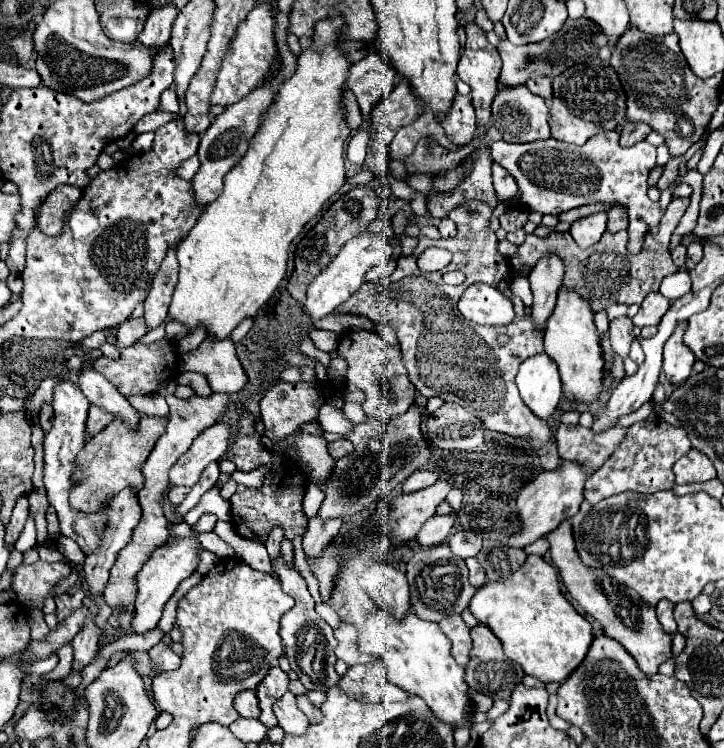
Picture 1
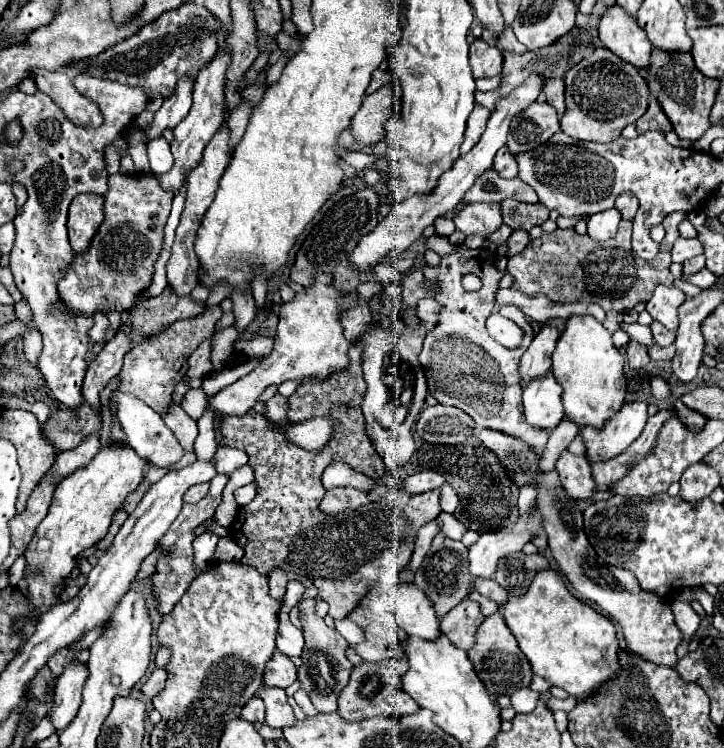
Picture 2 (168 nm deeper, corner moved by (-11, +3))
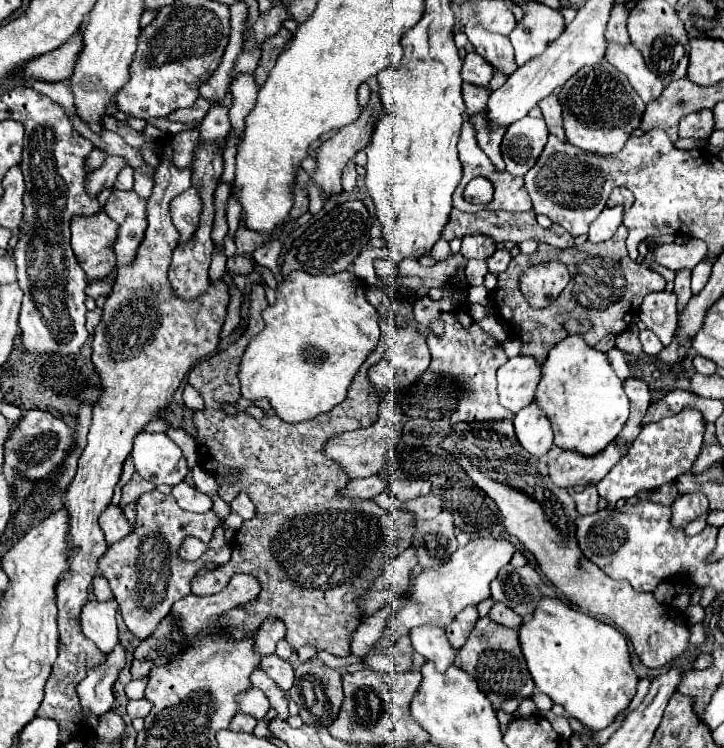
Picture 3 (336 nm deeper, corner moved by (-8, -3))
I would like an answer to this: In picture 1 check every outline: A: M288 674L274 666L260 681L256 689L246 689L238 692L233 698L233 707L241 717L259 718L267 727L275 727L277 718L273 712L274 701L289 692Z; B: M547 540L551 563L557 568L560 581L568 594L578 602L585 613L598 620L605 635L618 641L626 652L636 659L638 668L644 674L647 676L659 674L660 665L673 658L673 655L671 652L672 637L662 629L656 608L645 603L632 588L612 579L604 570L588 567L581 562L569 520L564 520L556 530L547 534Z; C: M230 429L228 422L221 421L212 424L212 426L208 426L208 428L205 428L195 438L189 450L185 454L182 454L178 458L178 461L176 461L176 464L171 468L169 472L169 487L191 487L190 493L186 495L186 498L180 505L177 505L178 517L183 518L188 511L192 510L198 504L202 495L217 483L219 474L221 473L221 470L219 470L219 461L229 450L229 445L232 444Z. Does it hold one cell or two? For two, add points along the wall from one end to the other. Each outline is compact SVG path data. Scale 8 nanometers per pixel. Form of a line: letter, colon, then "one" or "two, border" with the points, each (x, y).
A: two, border (256, 689), (256, 699), (260, 708), (259, 717)
B: one
C: two, border (218, 461), (212, 461), (190, 486)

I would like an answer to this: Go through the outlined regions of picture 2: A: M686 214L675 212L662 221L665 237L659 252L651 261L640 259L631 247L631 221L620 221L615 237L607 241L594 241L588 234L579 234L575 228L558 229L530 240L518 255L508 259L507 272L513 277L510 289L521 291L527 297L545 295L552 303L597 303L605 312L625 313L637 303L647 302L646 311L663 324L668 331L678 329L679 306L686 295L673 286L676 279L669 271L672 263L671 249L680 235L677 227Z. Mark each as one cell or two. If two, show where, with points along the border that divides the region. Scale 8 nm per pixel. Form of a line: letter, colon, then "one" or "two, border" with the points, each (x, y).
A: two, border (672, 286), (659, 284), (646, 301)

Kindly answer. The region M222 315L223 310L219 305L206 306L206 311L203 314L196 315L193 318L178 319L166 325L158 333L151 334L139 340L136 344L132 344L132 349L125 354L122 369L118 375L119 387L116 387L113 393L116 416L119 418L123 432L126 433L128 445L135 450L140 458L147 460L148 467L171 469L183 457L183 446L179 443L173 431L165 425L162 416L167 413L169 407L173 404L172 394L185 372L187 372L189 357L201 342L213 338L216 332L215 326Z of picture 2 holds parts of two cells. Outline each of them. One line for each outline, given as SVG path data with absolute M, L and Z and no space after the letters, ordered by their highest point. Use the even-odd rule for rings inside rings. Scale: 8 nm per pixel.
M219 305L206 306L203 314L193 318L178 319L166 325L158 333L132 344L132 349L125 354L122 369L118 375L119 387L116 387L114 392L135 395L153 411L163 416L173 404L172 394L187 372L189 357L201 342L213 338L216 332L215 326L222 315L223 310Z
M114 392L113 398L116 404L116 416L119 418L123 432L126 433L128 445L135 450L135 453L143 460L147 460L148 467L171 469L176 466L176 463L183 457L183 446L179 443L173 431L165 425L162 416L135 395Z

